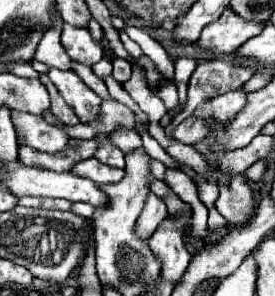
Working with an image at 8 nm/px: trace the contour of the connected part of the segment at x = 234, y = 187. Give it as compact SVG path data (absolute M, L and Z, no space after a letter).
M227 172L231 182L227 186L219 186L219 196L215 200L215 208L225 216L231 224L243 224L251 218L253 206L253 192L245 174L231 174Z

